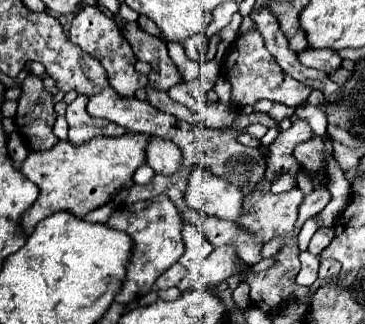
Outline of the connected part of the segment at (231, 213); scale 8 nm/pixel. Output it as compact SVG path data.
M193 167L193 175L185 191L185 201L191 207L197 207L205 215L235 221L243 213L243 199L245 195L239 187L211 175L205 167Z

